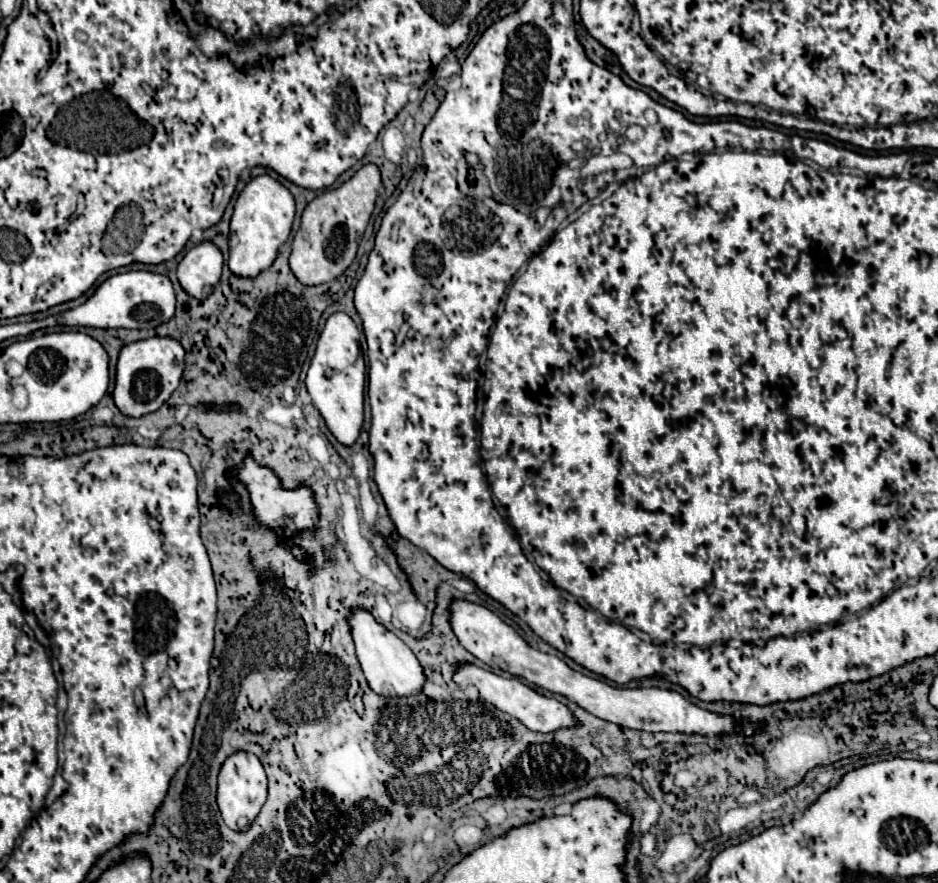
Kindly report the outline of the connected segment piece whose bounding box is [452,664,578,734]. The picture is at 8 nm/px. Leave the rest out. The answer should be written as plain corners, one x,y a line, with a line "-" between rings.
458,664
456,666
456,672
452,676
452,680
456,680
456,686
458,688
468,688
468,686
476,686
480,696
492,704
494,708
510,714
512,718
520,720
526,728
530,730
536,730
536,732
554,732
554,730
560,730
560,728
568,728
568,726
576,726
576,718
572,716
572,712
560,704
558,700
554,698
546,698
538,692
534,692
530,686
526,686
524,682
516,680
516,678
504,678
504,676
498,676
490,670
484,670
476,664

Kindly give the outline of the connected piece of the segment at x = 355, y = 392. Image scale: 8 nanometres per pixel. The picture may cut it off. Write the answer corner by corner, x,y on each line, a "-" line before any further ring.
344,312
332,314
326,320
326,326
318,338
316,354
306,374
306,388
312,398
312,404
322,414
326,428
332,432
332,436
344,446
352,446
358,440
364,422
366,362
362,358
358,338
360,332
348,314

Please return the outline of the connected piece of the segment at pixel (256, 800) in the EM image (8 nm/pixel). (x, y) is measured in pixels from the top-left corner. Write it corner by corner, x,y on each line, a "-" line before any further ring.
234,752
232,756
226,758
218,774
216,802
218,802
224,822
232,830
244,832
254,822
262,804
266,802
266,774
264,774
262,762
252,752

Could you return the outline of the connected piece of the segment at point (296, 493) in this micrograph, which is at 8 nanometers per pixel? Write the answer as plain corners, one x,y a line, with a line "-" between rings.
248,456
244,460
244,468
238,468
234,470
232,474
236,474
248,488
250,492
250,500
252,500
252,506
254,506
254,516
260,524
276,530
276,532
282,532
282,524
286,520
290,520
298,532
306,530
306,528
312,528
318,520
318,512
316,512
316,504
314,504
314,496
312,496
312,490
310,488
296,488
296,490
286,490
280,480
276,478
276,474
270,470
270,468
260,468
252,456

